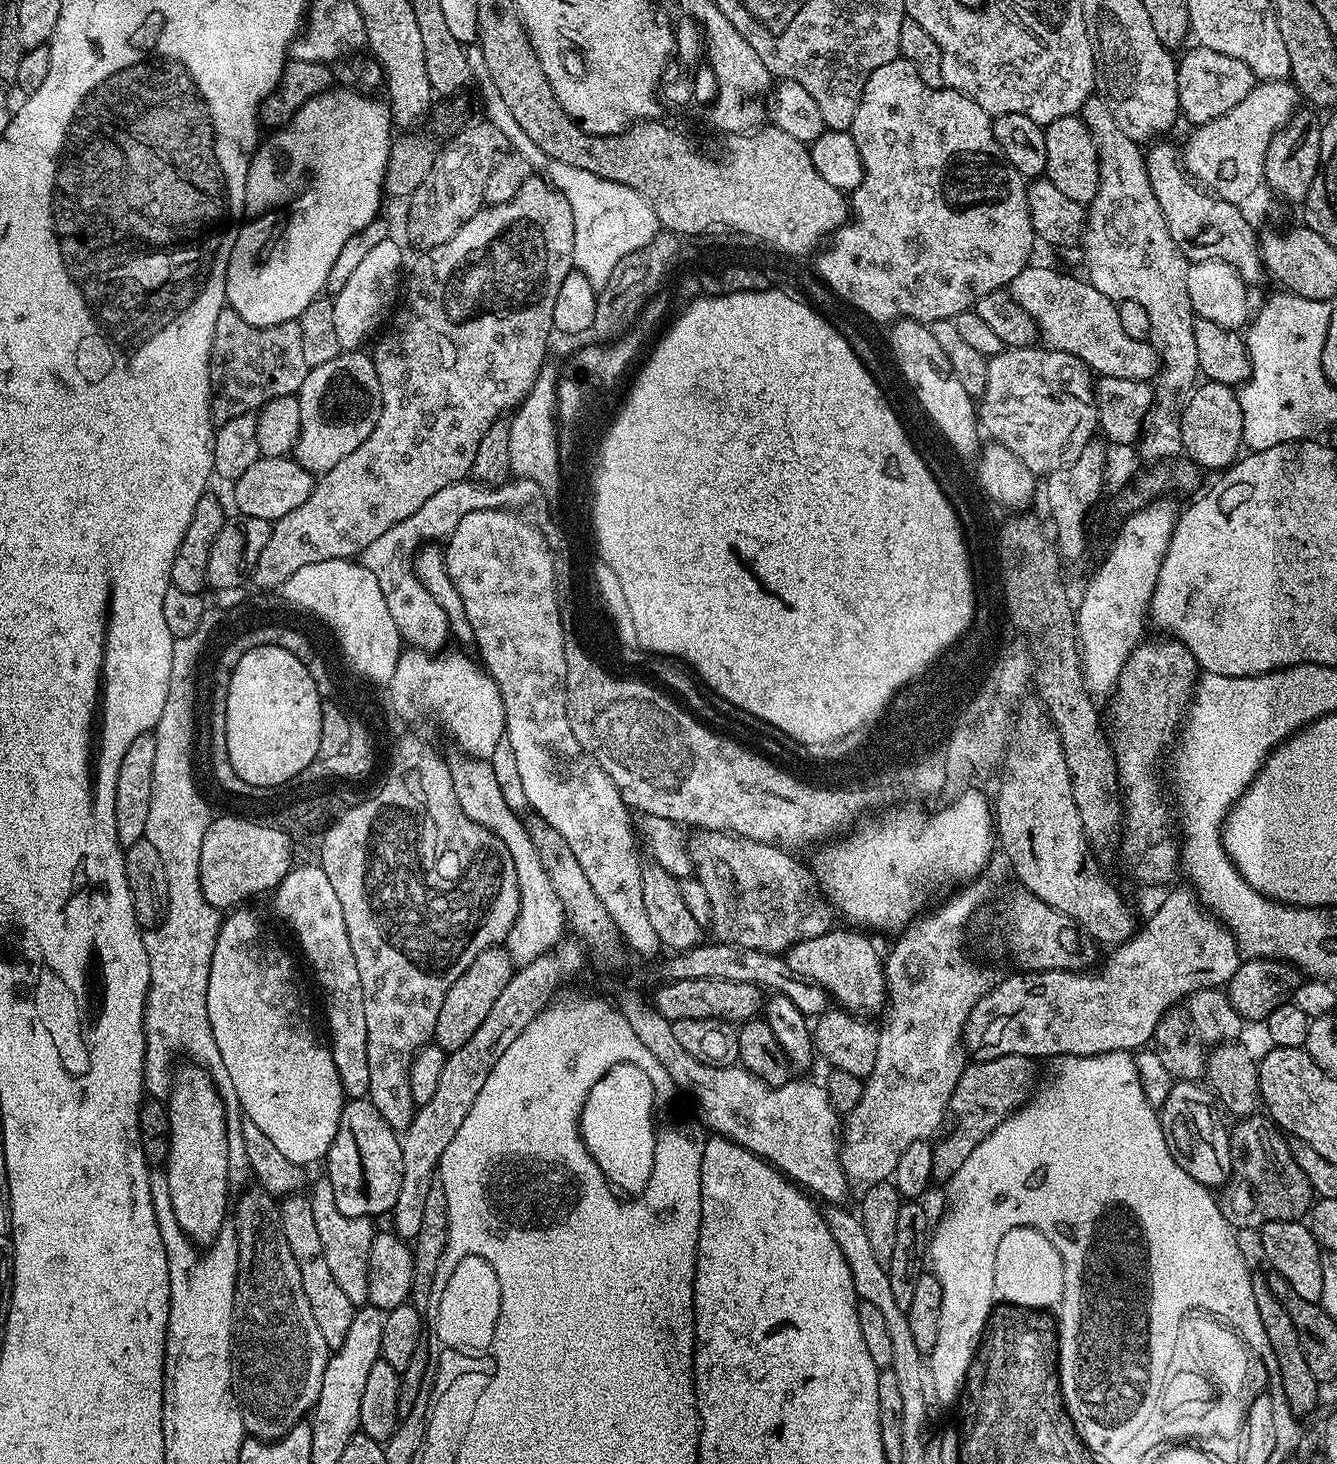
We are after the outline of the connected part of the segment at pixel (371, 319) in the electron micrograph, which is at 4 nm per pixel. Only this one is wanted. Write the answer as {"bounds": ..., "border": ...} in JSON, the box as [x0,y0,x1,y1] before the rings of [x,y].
{"bounds":[332,238,404,349],"border":[[[389,238],[378,242],[378,246],[374,246],[374,250],[370,250],[370,254],[366,254],[363,262],[358,262],[358,267],[355,268],[354,274],[346,282],[346,286],[342,286],[342,290],[335,293],[332,300],[334,330],[338,333],[341,349],[363,349],[364,343],[368,340],[368,335],[380,323],[382,323],[381,325],[385,323],[386,317],[393,311],[394,305],[397,303],[398,292],[396,296],[396,287],[399,284],[401,287],[402,284],[400,267],[404,264],[404,252],[395,244],[394,240]]]}

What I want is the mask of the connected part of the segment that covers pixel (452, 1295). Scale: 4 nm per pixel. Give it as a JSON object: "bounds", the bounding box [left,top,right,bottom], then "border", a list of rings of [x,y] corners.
{"bounds":[434,1253,501,1352],"border":[[[472,1253],[464,1256],[457,1262],[445,1284],[443,1281],[434,1310],[436,1334],[443,1347],[484,1352],[491,1347],[497,1326],[501,1308],[501,1282],[485,1259]]]}

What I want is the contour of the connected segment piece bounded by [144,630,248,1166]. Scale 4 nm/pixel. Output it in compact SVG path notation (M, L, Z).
M194 630L194 634L186 638L173 639L170 690L166 694L166 706L162 706L162 718L158 718L154 729L154 786L150 790L150 818L146 818L144 839L150 842L150 846L157 848L158 854L162 854L162 866L166 866L168 883L168 910L161 923L144 932L146 954L150 958L150 984L144 1007L144 1091L152 1098L167 1097L174 1083L172 1059L175 1056L189 1056L192 1059L189 1061L203 1068L216 1084L226 1114L228 1155L235 1163L237 1160L244 1166L248 1162L246 1142L242 1139L242 1122L245 1117L240 1110L234 1082L230 1082L230 1074L226 1074L226 1066L222 1066L222 1054L218 1054L206 1010L206 986L210 982L210 966L214 958L214 944L218 942L222 912L221 909L210 906L210 902L206 902L206 894L202 894L200 851L202 838L206 838L210 815L208 816L208 804L204 801L203 794L196 789L196 780L192 777L192 743L196 740L198 702L192 698L192 680L188 680L188 676L192 676L192 664L196 661L196 652L200 651L200 641L203 638L203 632Z

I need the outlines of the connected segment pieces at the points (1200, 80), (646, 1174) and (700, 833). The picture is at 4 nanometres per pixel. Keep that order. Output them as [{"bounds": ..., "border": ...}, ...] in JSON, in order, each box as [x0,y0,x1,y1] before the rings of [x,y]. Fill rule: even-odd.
[{"bounds":[1176,46,1258,126],"border":[[[1192,46],[1184,57],[1179,57],[1176,77],[1180,114],[1185,121],[1188,119],[1192,126],[1222,118],[1222,114],[1234,110],[1234,106],[1238,106],[1238,102],[1242,102],[1242,98],[1246,98],[1246,94],[1250,94],[1250,90],[1258,83],[1250,66],[1238,62],[1238,58],[1230,58],[1230,54],[1218,54],[1218,50],[1199,46]]]},{"bounds":[580,1063,658,1194],"border":[[[620,1063],[595,1083],[580,1112],[580,1132],[588,1152],[609,1183],[626,1194],[642,1193],[652,1177],[658,1139],[654,1104],[656,1097],[650,1076],[637,1064]]]},{"bounds":[687,830,834,954],"border":[[[696,830],[687,837],[688,853],[692,859],[692,870],[694,880],[702,884],[706,890],[711,908],[710,928],[717,932],[719,939],[728,945],[736,948],[745,948],[746,950],[764,951],[770,953],[784,954],[788,949],[794,947],[798,942],[802,942],[806,938],[818,938],[822,934],[833,931],[832,912],[834,913],[833,905],[830,903],[829,897],[822,891],[813,871],[799,864],[795,860],[791,851],[785,850],[775,844],[762,844],[757,840],[751,840],[745,836],[734,836],[731,832],[710,832],[707,830]]]}]

